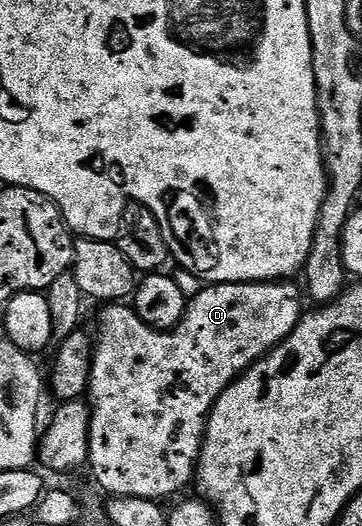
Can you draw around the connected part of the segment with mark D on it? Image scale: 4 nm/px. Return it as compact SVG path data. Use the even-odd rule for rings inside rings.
M274 281L272 283L215 283L212 285L205 285L199 294L188 300L185 316L179 321L177 327L173 327L170 331L157 331L151 325L147 325L139 318L137 312L133 310L132 306L129 305L105 305L100 308L101 310L101 320L97 323L97 333L95 332L95 346L93 348L92 356L92 367L90 369L89 385L87 392L87 402L92 410L93 416L91 417L91 429L89 430L89 457L87 460L88 466L91 468L93 466L93 475L97 478L97 483L106 491L106 496L109 497L119 497L119 498L147 498L153 499L156 501L164 501L163 499L169 499L172 495L180 496L185 486L189 482L194 482L195 476L197 474L197 469L199 466L199 460L201 457L201 446L205 440L205 422L209 420L209 415L213 412L213 406L215 401L221 394L226 391L233 382L235 382L240 375L242 375L248 367L253 366L254 363L257 363L260 359L263 358L268 351L273 351L284 339L291 334L294 329L297 328L297 323L301 320L303 314L303 308L301 308L301 295L303 299L303 291L300 286L296 287L296 282L293 281Z

